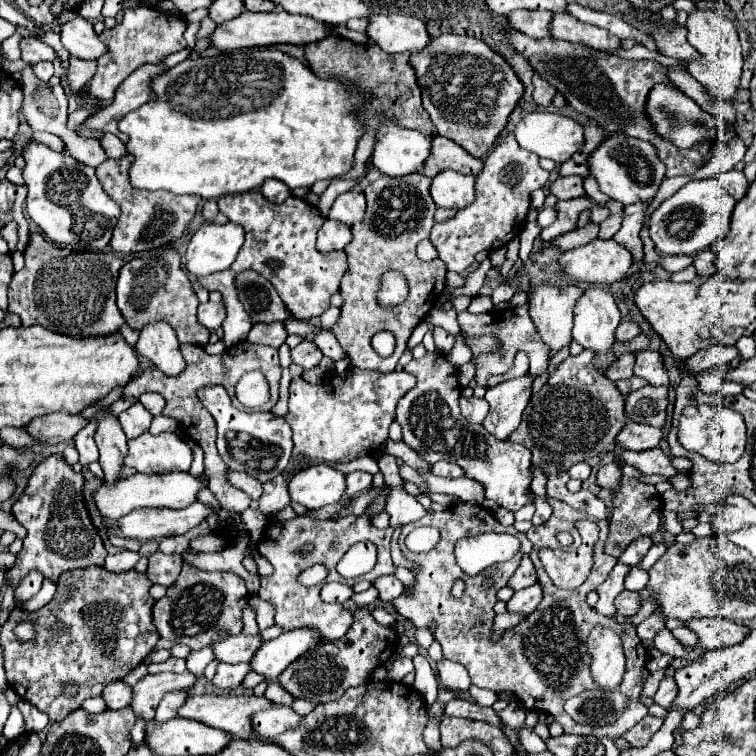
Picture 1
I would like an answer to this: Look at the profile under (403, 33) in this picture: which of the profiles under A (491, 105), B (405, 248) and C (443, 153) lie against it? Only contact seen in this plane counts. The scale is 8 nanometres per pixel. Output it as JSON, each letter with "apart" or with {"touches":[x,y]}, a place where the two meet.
{"A":{"touches":[423,48]},"B":"apart","C":"apart"}

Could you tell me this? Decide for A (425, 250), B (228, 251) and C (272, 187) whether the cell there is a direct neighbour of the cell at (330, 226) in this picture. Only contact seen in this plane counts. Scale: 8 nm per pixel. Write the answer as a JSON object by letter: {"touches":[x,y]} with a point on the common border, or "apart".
{"A":"apart","B":"apart","C":"apart"}

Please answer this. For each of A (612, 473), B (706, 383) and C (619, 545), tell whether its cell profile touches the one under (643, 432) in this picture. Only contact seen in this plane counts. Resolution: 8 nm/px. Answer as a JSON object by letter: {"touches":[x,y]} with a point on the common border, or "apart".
{"A":"apart","B":"apart","C":{"touches":[621,444]}}

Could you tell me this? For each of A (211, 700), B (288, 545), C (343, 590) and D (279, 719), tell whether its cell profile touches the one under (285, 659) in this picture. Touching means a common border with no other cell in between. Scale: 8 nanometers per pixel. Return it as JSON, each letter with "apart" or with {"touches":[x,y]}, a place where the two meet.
{"A":"apart","B":{"touches":[309,627]},"C":"apart","D":"apart"}

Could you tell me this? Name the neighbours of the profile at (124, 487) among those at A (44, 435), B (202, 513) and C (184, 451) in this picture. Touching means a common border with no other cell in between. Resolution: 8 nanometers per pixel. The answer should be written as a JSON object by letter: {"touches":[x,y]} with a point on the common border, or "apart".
{"A":"apart","B":{"touches":[158,507]},"C":{"touches":[162,473]}}

